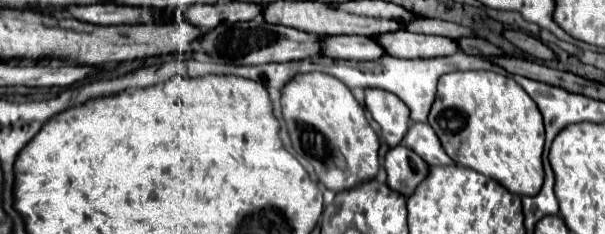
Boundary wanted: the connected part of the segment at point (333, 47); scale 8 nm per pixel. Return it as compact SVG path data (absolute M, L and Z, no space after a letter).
M332 35L332 37L322 37L324 47L322 55L332 57L332 59L376 59L386 55L386 51L380 47L380 43L372 37L362 37L362 35Z

